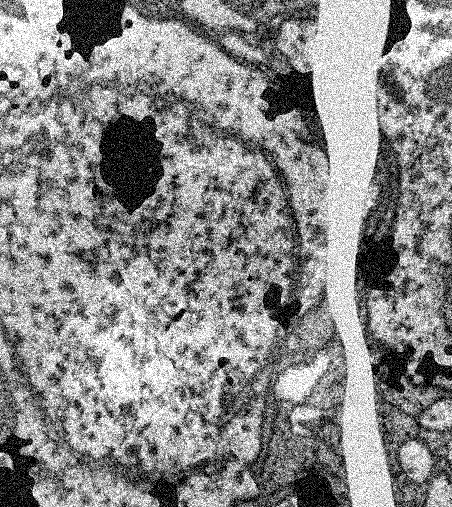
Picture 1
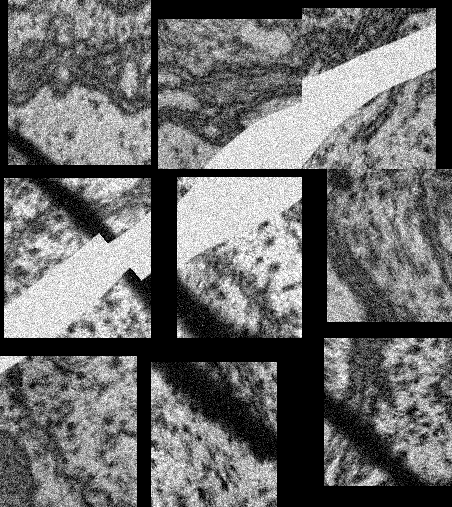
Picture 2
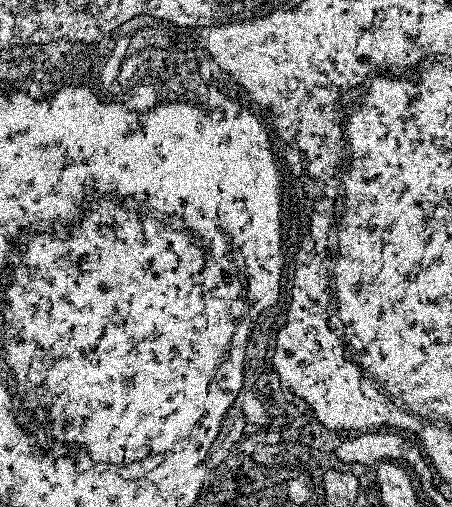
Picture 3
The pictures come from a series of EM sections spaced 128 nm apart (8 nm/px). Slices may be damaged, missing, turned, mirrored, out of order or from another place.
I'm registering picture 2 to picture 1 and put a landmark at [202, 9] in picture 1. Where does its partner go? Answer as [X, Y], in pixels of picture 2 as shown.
[182, 103]

